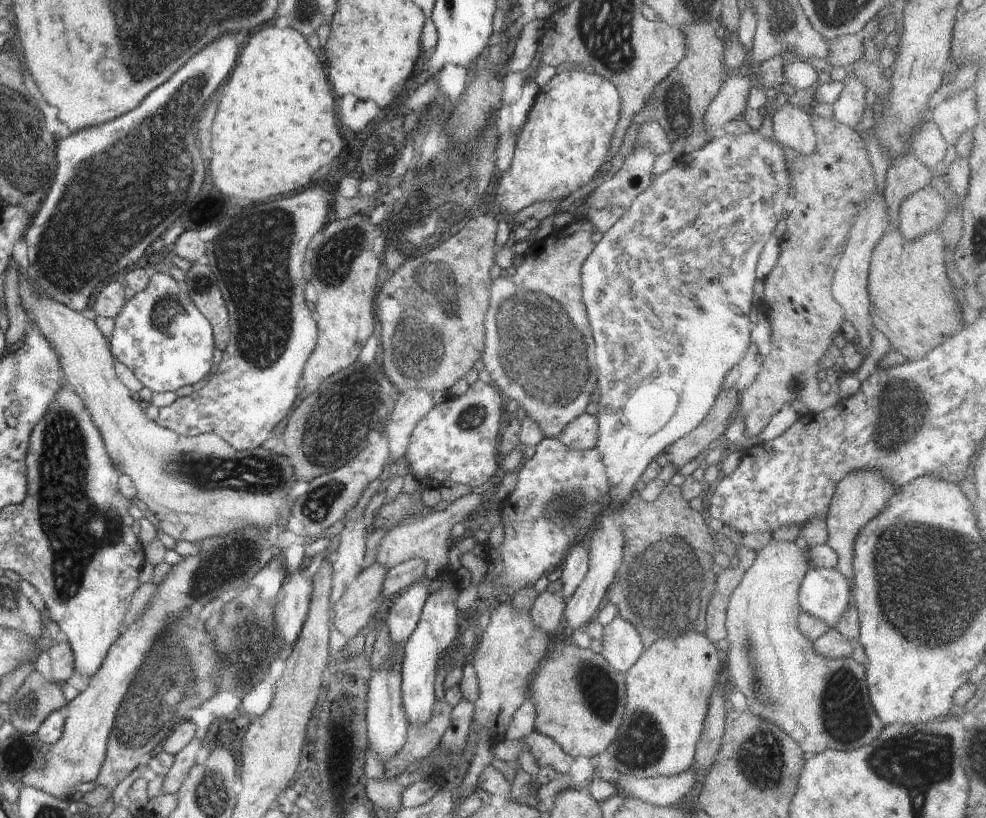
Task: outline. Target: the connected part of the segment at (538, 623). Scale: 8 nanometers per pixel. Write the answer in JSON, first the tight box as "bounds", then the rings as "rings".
{"bounds":[529,590,565,638],"rings":[[[544,590],[541,594],[537,594],[529,614],[534,626],[552,638],[563,620],[564,610],[565,602],[562,595]]]}

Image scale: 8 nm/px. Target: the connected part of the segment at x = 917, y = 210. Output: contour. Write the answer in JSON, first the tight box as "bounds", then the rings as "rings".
{"bounds":[900,185,947,240],"rings":[[[928,185],[913,192],[900,203],[900,232],[906,240],[916,240],[924,232],[939,232],[946,218],[947,204],[942,202],[942,196]]]}

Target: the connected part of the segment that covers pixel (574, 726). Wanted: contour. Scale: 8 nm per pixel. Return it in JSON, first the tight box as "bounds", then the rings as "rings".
{"bounds":[528,641,626,759],"rings":[[[552,641],[551,651],[548,656],[544,656],[536,668],[536,672],[532,675],[530,679],[530,684],[528,684],[529,698],[532,700],[532,704],[536,706],[536,726],[535,731],[538,733],[548,736],[551,740],[554,740],[560,748],[572,757],[584,757],[591,759],[596,755],[604,753],[610,744],[616,740],[618,732],[620,732],[620,726],[622,726],[622,718],[624,718],[624,704],[626,704],[626,680],[624,673],[617,672],[608,664],[606,658],[603,658],[601,654],[595,654],[591,649],[584,650],[578,646],[567,643],[567,642],[555,642]]]}

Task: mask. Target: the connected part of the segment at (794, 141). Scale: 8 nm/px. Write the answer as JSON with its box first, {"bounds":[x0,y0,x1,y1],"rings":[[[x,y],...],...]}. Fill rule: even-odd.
{"bounds":[773,102,816,157],"rings":[[[787,102],[773,114],[773,138],[789,152],[809,157],[816,152],[813,114]]]}

